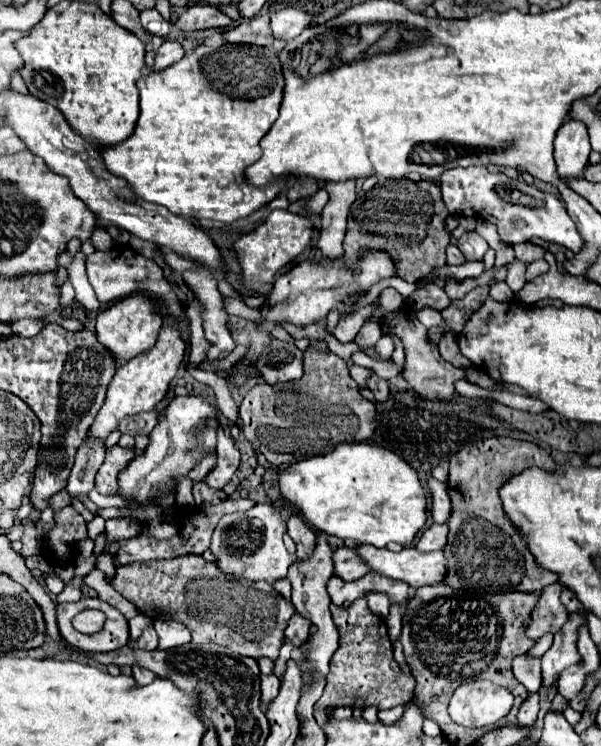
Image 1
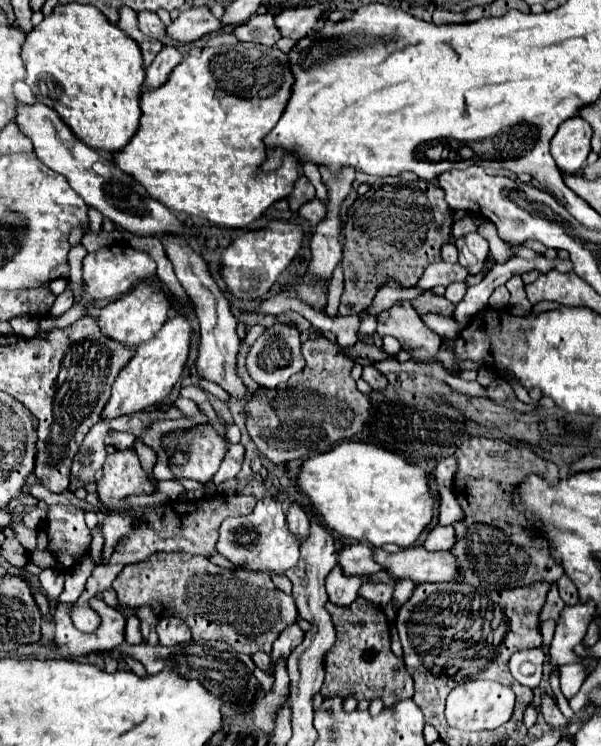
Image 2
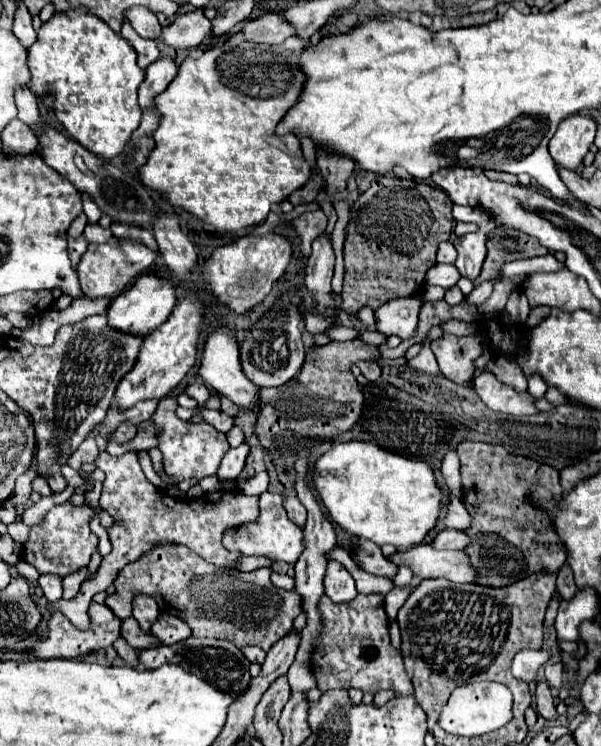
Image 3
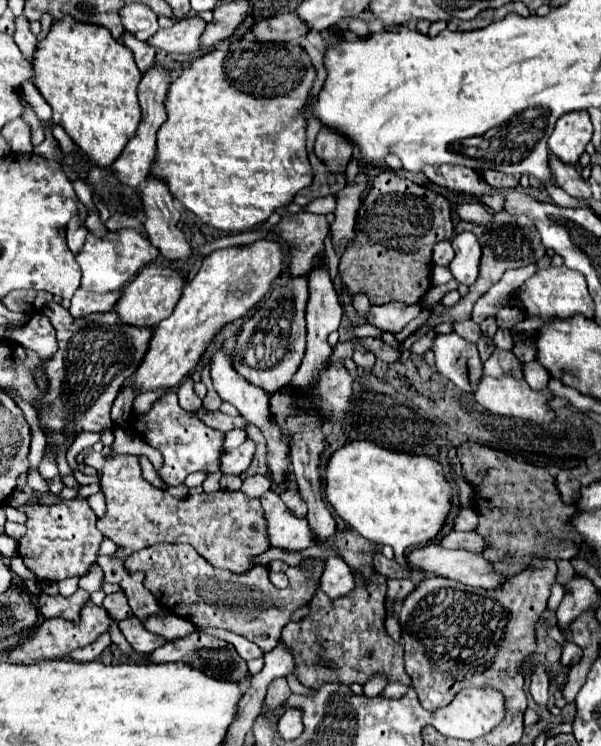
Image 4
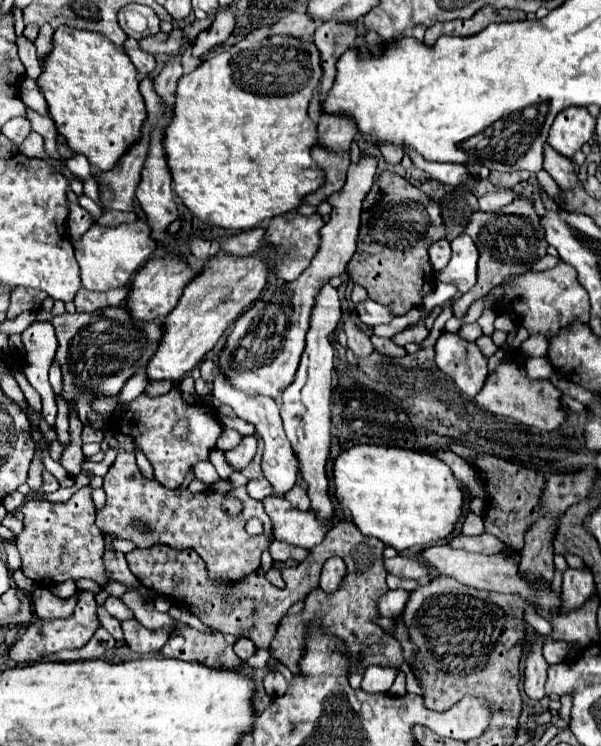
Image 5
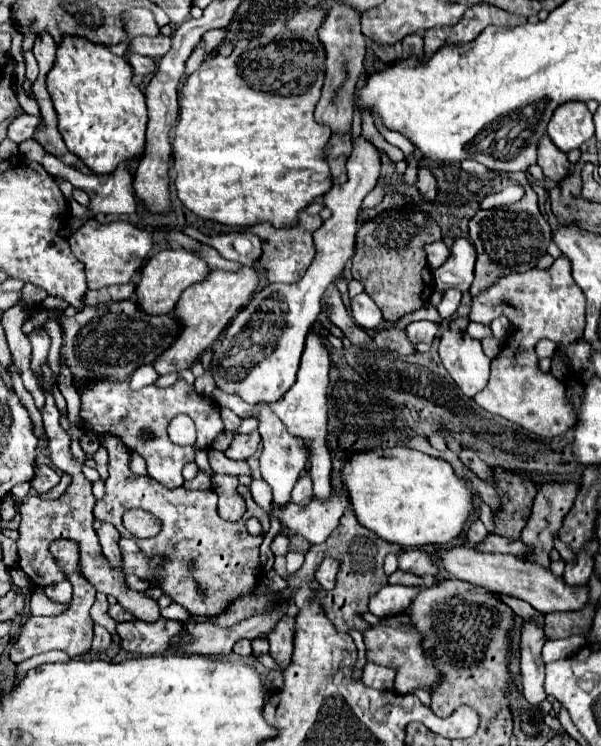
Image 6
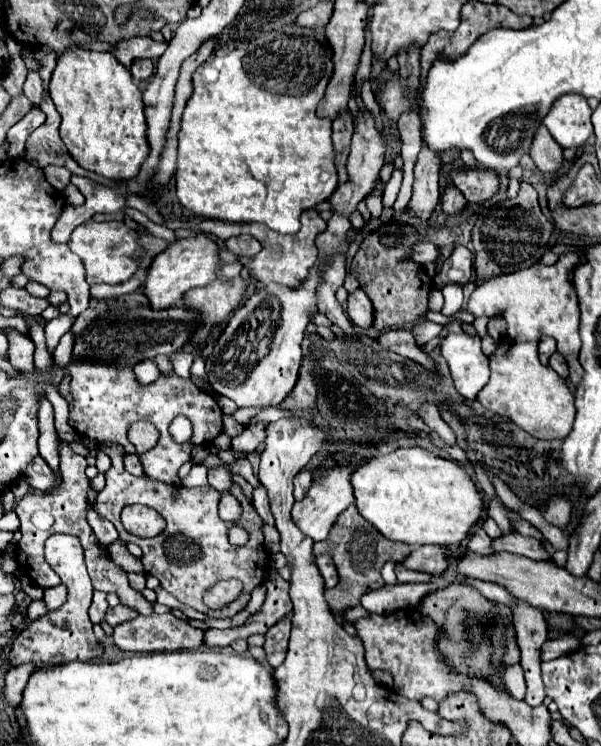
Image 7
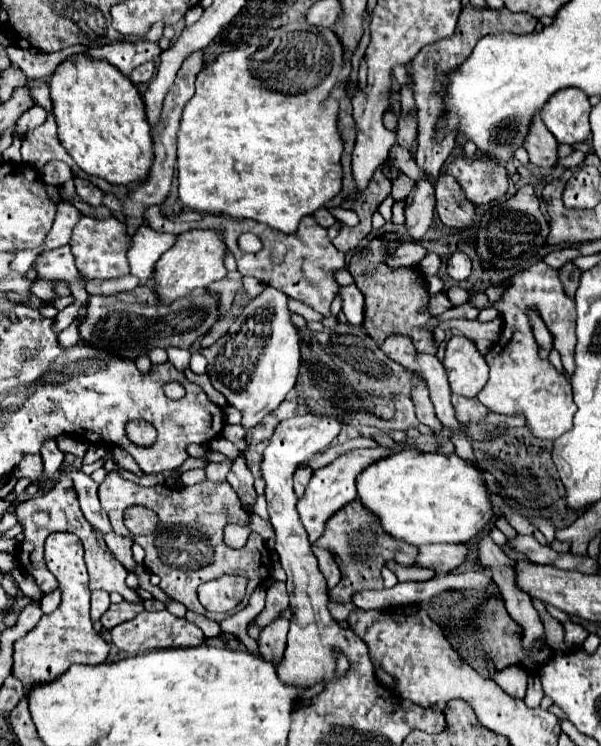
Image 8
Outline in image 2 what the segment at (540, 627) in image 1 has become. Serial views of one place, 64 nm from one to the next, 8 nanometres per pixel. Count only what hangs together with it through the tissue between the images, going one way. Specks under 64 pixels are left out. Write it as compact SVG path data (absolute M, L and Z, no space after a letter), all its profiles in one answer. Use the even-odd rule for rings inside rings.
M552 584L550 590L548 590L548 594L546 594L546 602L544 602L542 610L540 610L540 624L542 624L544 620L554 620L554 622L558 622L558 620L560 620L560 612L564 610L564 606L566 606L566 604L564 604L562 598L558 596L558 586Z

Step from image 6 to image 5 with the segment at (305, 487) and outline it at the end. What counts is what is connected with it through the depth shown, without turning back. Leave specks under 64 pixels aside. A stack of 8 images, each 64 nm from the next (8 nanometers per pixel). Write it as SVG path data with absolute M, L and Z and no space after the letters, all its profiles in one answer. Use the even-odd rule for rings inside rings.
M300 480L292 490L288 490L286 494L284 494L284 498L292 504L292 506L296 506L298 510L308 510L308 496L306 496L306 492L304 492L304 482Z

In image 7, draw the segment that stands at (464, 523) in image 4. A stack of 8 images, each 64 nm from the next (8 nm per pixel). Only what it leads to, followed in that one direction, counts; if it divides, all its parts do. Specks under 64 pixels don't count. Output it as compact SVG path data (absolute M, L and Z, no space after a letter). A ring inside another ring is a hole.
M478 528L472 536L470 536L470 542L468 542L470 550L472 552L478 552L478 554L492 554L492 548L490 548L490 536Z

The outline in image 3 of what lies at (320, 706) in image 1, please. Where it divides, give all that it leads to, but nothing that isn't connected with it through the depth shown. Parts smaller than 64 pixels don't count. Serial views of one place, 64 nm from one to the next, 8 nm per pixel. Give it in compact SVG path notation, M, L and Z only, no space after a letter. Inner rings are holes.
M358 594L348 604L334 604L326 596L320 600L318 608L324 616L324 632L322 642L314 650L314 672L322 692L334 688L358 688L372 694L392 690L396 696L410 696L414 692L402 664L402 654L390 644L388 616L382 606L384 598L376 594Z

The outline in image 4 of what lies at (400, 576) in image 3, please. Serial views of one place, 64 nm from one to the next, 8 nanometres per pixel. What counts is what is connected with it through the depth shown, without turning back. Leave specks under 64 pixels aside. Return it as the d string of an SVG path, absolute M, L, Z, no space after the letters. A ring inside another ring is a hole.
M350 442L338 448L326 464L326 500L336 510L336 514L348 524L350 530L358 532L366 540L372 540L380 546L390 544L394 548L394 559L404 567L408 567L404 552L408 548L416 548L434 540L440 532L448 510L450 500L454 496L454 488L442 472L442 466L428 456L408 456L400 452L390 452L372 442Z

